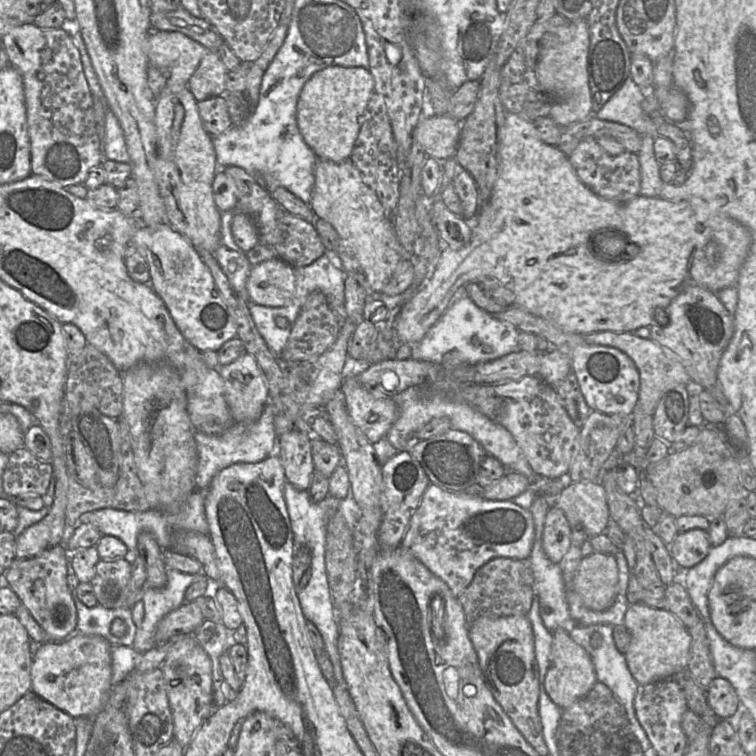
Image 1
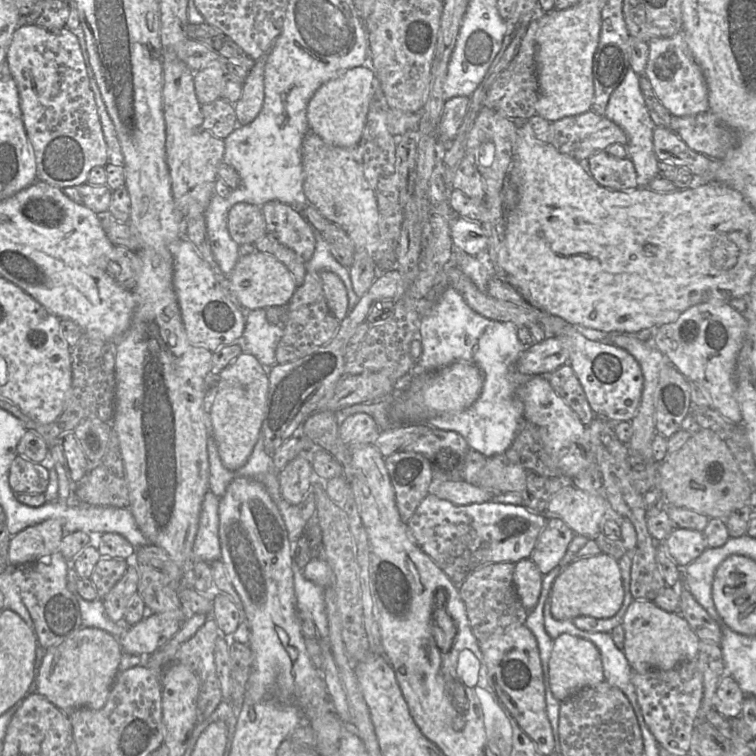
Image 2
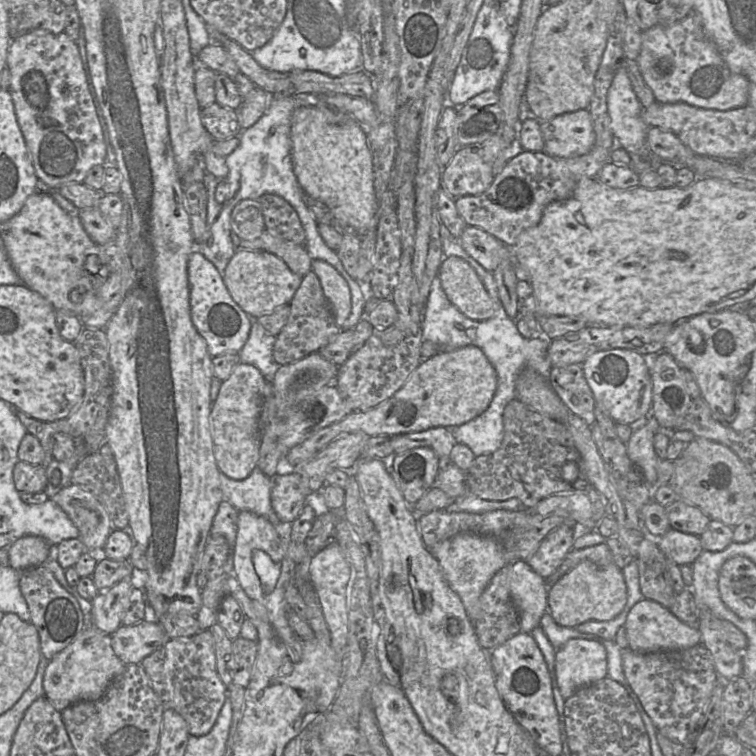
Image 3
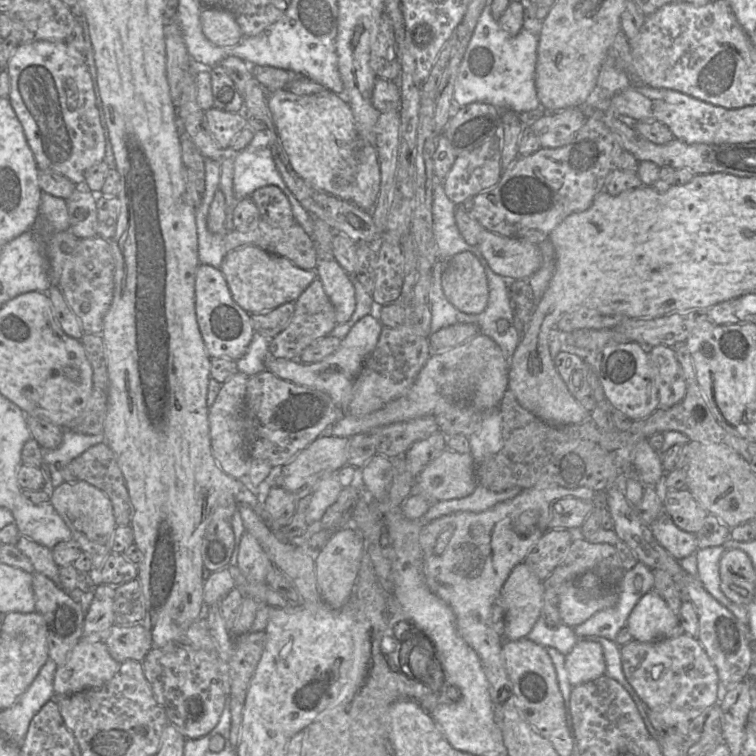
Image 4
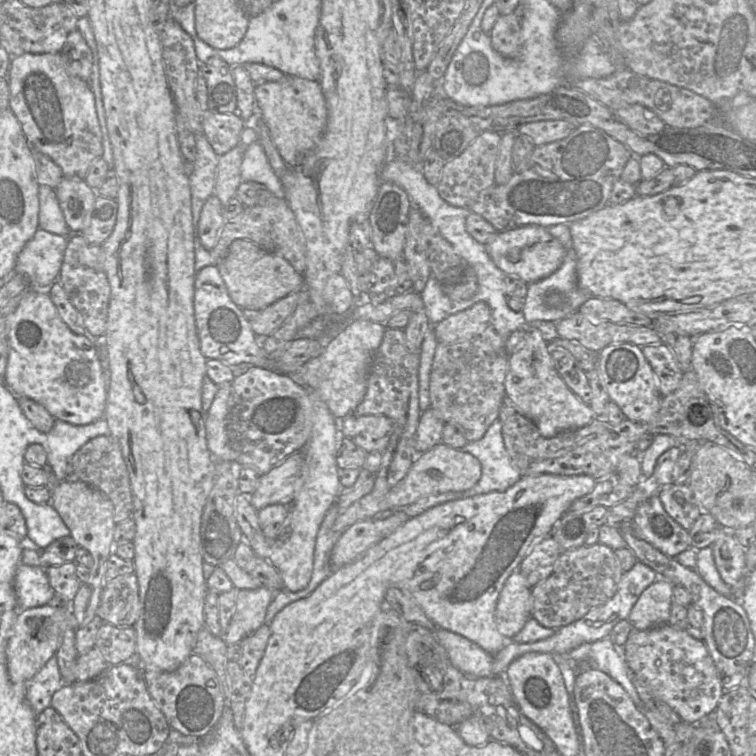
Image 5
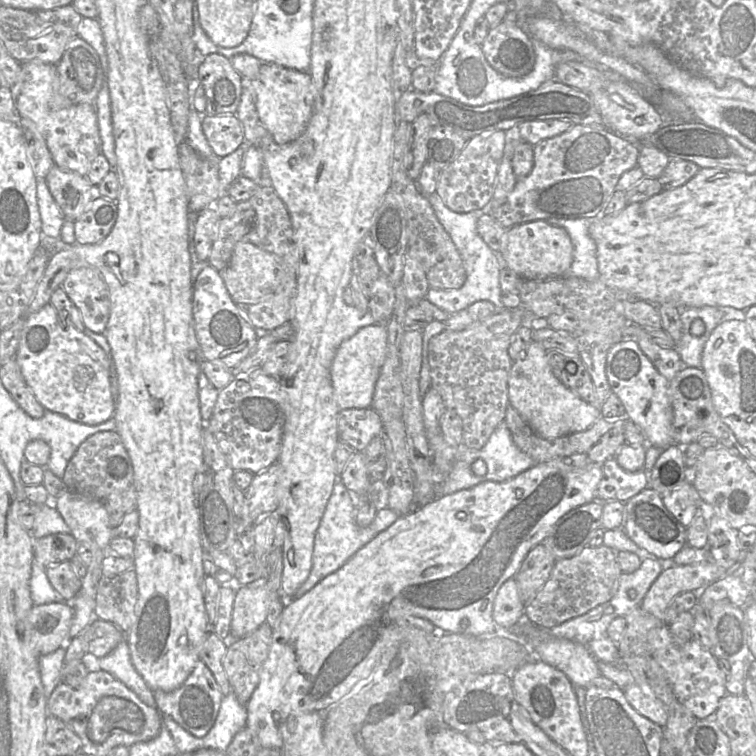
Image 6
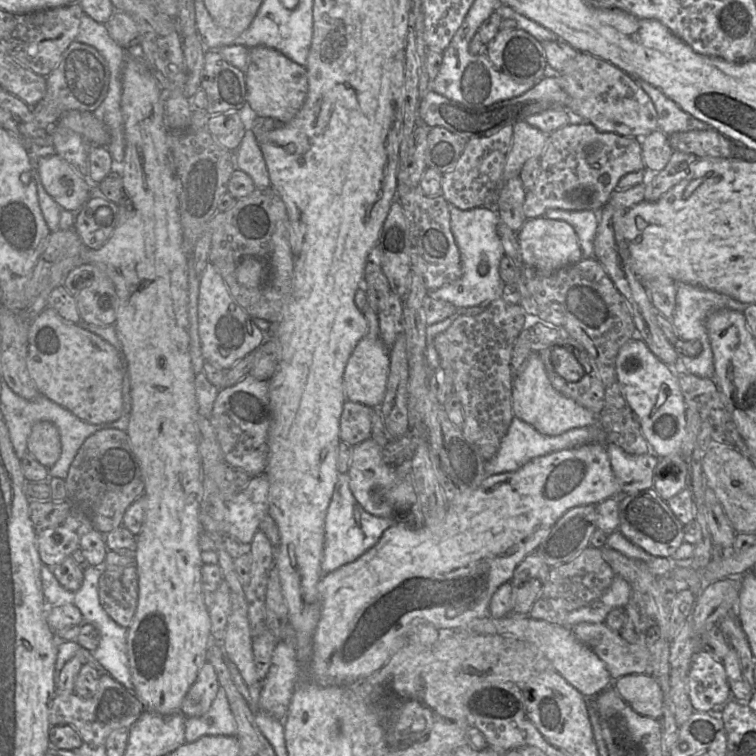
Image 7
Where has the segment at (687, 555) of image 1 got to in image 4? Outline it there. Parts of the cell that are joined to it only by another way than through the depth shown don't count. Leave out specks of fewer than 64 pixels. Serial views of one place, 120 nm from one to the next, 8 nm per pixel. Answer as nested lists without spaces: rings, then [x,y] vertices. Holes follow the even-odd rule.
[[[665,512],[649,528],[657,542],[677,561],[695,554],[698,550],[695,534],[678,528]]]

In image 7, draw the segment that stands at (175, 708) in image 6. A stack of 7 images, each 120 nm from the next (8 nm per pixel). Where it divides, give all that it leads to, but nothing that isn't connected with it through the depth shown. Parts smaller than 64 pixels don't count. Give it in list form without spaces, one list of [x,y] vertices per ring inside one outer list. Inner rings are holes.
[[[206,661],[184,697],[179,712],[186,718],[204,715],[209,710],[219,688],[215,669]]]

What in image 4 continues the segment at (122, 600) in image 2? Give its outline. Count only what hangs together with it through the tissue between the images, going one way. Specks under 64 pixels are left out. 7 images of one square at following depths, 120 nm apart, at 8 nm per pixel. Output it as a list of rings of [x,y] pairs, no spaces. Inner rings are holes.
[[[97,584],[84,618],[83,637],[103,637],[114,625],[115,586]]]

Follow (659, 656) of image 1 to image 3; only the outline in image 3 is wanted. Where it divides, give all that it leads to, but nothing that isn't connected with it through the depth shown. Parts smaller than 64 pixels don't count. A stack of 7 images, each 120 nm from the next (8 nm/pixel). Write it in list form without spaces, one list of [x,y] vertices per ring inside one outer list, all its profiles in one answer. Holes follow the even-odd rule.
[[[646,598],[631,608],[624,627],[627,630],[628,648],[634,652],[683,650],[701,644],[701,633],[697,626],[683,623],[668,608]]]

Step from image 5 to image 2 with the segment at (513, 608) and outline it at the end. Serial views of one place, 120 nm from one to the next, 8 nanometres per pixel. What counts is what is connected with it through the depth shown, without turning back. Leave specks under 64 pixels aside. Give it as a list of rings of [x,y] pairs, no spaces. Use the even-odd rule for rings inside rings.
[[[530,558],[515,563],[514,586],[522,605],[527,611],[531,611],[539,600],[543,576]]]

